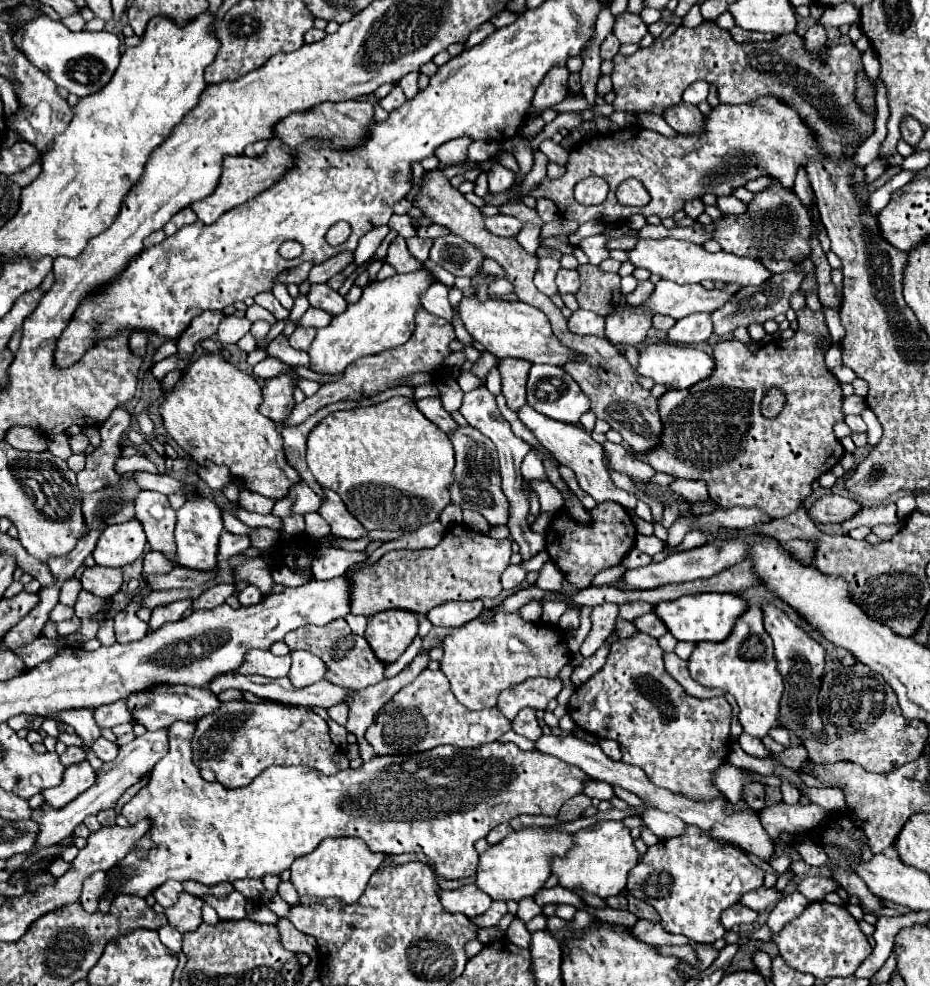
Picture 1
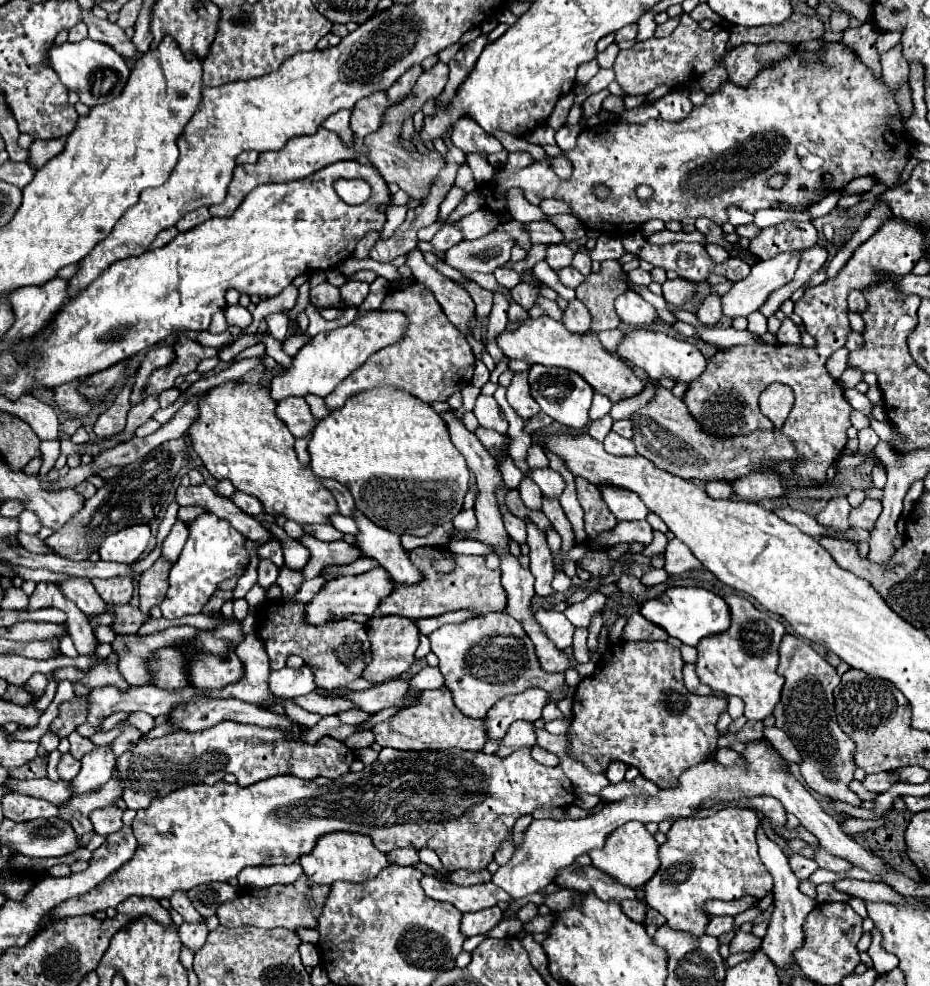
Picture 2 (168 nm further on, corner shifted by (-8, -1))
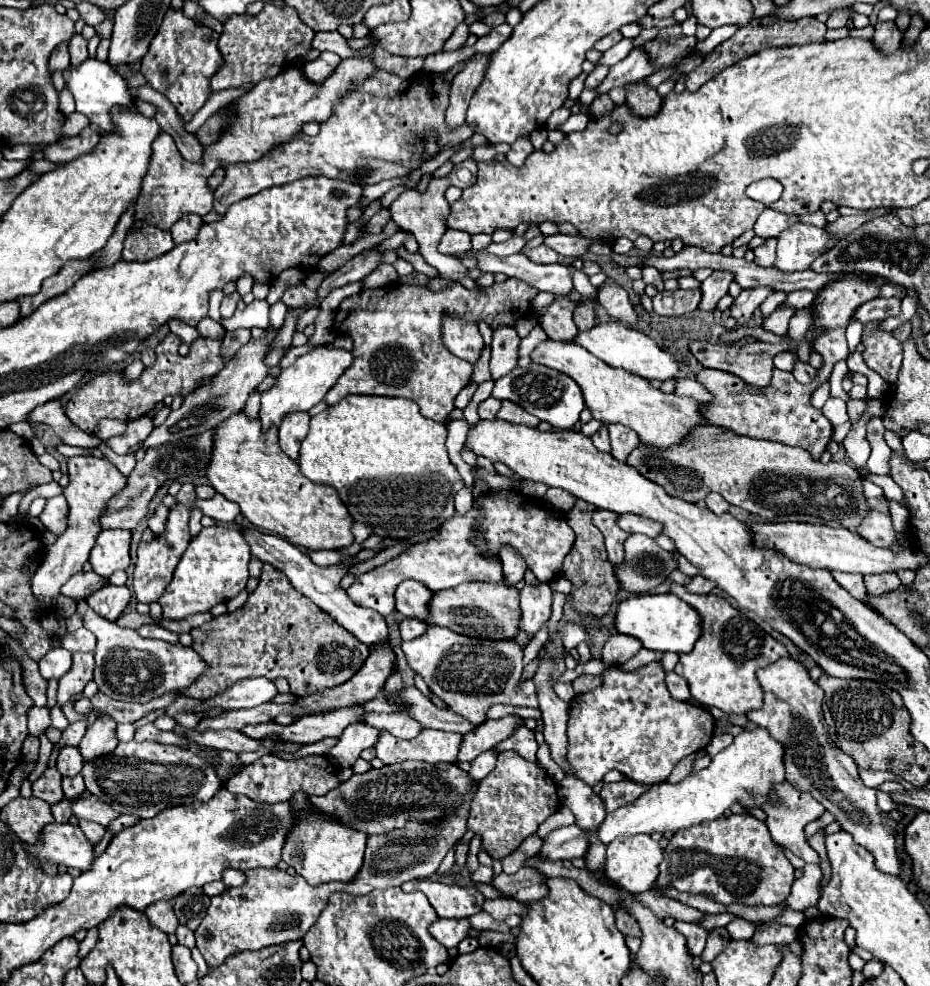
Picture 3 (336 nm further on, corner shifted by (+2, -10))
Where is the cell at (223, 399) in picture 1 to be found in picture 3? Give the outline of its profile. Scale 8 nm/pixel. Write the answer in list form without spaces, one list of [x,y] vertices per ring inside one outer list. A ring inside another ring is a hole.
[[[243,411],[231,415],[229,419],[225,419],[223,423],[219,423],[215,427],[215,451],[213,451],[211,463],[207,467],[207,477],[213,485],[213,489],[217,493],[221,493],[225,499],[237,503],[241,507],[241,513],[255,527],[273,531],[275,535],[287,539],[289,543],[293,543],[297,547],[305,547],[305,549],[313,549],[313,551],[321,551],[321,549],[337,551],[337,549],[349,547],[355,541],[353,531],[351,531],[353,517],[349,515],[347,507],[339,499],[337,491],[329,485],[315,485],[313,481],[309,481],[301,473],[299,465],[281,451],[279,439],[277,439],[277,429],[273,427],[271,431],[261,431],[259,421],[247,419],[247,415]]]

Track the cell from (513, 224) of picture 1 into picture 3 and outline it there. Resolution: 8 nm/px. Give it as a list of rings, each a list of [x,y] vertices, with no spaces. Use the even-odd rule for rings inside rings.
[[[557,233],[557,235],[551,235],[551,237],[545,237],[545,245],[547,247],[553,247],[559,255],[565,255],[565,257],[583,257],[589,253],[589,247],[591,247],[591,241],[577,235],[563,235],[563,233]]]

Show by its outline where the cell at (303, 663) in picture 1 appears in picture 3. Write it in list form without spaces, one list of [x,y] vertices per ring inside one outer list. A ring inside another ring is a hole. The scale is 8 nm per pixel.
[[[249,677],[233,683],[225,691],[205,699],[199,707],[191,707],[189,713],[197,717],[205,717],[211,709],[243,709],[255,707],[261,703],[269,703],[277,695],[275,683],[265,677]]]

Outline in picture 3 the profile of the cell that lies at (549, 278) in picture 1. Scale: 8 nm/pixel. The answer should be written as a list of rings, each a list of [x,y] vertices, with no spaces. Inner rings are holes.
[[[539,245],[539,247],[535,247],[535,249],[523,249],[523,255],[529,257],[531,261],[535,261],[535,263],[555,263],[557,257],[559,257],[559,255],[557,255],[551,247],[547,247],[547,245]]]

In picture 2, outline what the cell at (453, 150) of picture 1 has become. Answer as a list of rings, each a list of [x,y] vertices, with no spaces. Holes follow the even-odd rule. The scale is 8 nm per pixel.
[[[469,118],[457,122],[451,132],[451,142],[465,154],[491,154],[503,150],[501,142],[495,136],[489,136],[481,126],[469,122]]]

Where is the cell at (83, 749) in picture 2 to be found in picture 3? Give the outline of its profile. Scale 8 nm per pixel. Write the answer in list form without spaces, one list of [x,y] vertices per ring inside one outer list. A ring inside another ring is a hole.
[[[73,746],[63,747],[59,751],[59,759],[57,759],[57,771],[65,777],[71,775],[79,775],[83,769],[83,757],[79,753],[79,749]]]

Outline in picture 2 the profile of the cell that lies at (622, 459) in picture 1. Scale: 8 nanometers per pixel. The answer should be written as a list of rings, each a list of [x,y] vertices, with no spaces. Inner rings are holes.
[[[609,432],[603,444],[605,444],[605,450],[609,454],[615,454],[615,456],[637,456],[637,450],[635,450],[633,442],[627,440],[627,438],[621,438],[615,432]]]

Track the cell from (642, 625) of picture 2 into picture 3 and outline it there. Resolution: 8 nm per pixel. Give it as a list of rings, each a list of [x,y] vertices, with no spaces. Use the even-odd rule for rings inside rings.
[[[611,635],[611,639],[603,647],[603,663],[605,665],[621,665],[631,659],[639,651],[639,641],[627,635]]]

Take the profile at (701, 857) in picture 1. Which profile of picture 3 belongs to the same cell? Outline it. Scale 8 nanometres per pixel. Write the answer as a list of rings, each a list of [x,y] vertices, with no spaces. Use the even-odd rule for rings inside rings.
[[[749,813],[719,817],[711,823],[699,823],[677,831],[665,847],[659,869],[659,887],[671,883],[677,891],[691,891],[697,895],[703,893],[723,905],[781,903],[791,893],[791,885],[795,881],[795,869],[783,849],[773,843],[767,825]]]

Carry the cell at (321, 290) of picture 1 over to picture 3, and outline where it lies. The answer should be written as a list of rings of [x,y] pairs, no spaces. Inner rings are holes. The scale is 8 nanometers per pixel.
[[[297,283],[293,287],[287,287],[285,293],[283,293],[283,297],[281,297],[281,301],[287,307],[293,307],[293,309],[303,307],[307,303],[315,303],[315,299],[317,299],[317,293],[311,291],[311,289],[307,289],[303,283]]]

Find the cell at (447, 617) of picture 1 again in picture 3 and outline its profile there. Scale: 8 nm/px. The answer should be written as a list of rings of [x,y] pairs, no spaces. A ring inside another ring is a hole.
[[[403,619],[401,623],[399,623],[399,631],[401,631],[401,639],[403,641],[411,641],[411,639],[415,639],[415,637],[419,637],[419,635],[423,635],[423,631],[427,629],[427,623],[423,623],[423,621],[419,621],[419,619]]]

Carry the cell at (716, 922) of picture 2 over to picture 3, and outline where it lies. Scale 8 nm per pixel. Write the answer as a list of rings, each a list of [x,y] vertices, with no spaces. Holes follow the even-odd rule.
[[[675,921],[673,925],[685,939],[687,939],[687,951],[693,957],[699,957],[701,951],[705,949],[705,941],[707,941],[707,931],[697,925],[697,923],[685,923],[685,921]]]

